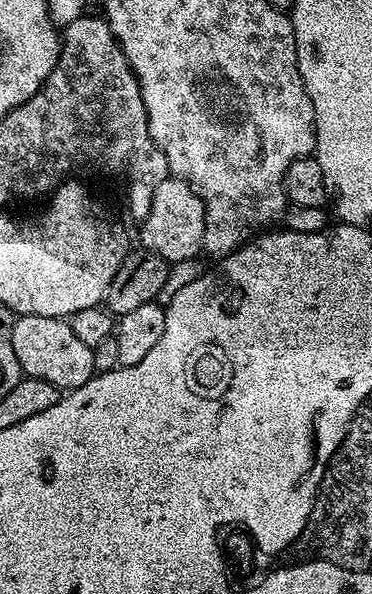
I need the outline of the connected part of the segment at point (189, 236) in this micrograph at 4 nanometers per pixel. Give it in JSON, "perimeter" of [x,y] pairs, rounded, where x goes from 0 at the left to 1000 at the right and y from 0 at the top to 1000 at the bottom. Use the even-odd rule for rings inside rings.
{"perimeter":[[[454,298],[433,305],[422,325],[411,325],[411,345],[401,345],[401,359],[379,372],[376,382],[384,384],[374,389],[374,402],[384,409],[376,411],[430,429],[452,444],[492,443],[543,424],[554,370],[551,345],[535,323],[497,303]]]}

